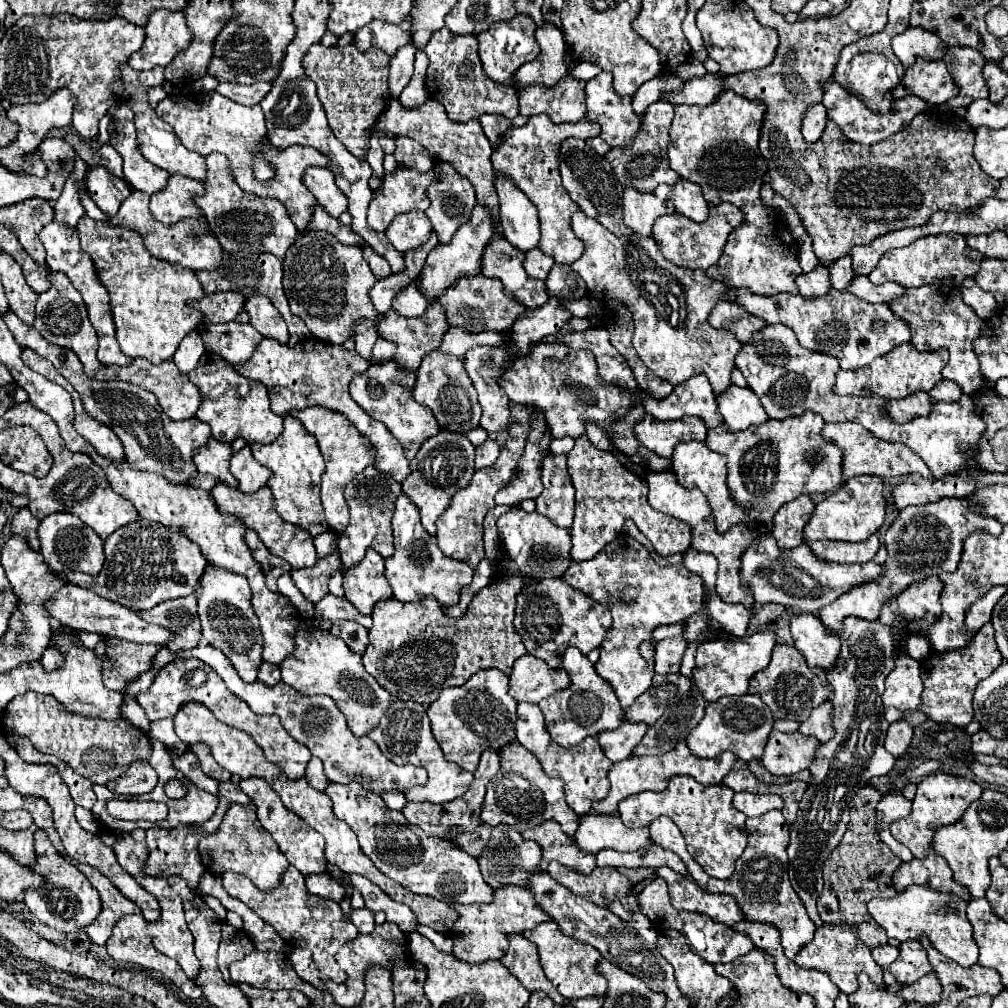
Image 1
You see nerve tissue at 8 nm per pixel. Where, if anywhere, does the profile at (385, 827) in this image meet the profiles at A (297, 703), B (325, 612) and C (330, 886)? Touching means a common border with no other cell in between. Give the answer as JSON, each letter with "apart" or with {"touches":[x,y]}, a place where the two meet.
{"A":{"touches":[359,785]},"B":"apart","C":"apart"}

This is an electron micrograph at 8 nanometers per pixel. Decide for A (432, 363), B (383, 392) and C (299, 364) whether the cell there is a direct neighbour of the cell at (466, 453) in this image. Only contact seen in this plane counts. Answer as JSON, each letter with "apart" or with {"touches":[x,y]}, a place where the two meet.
{"A":{"touches":[453,431]},"B":{"touches":[423,442]},"C":{"touches":[409,472]}}

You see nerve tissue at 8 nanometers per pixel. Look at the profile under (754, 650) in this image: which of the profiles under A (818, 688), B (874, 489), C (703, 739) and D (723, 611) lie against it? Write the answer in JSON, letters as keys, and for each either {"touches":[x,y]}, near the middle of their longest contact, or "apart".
{"A":{"touches":[762,669]},"B":"apart","C":{"touches":[728,695]},"D":{"touches":[734,634]}}

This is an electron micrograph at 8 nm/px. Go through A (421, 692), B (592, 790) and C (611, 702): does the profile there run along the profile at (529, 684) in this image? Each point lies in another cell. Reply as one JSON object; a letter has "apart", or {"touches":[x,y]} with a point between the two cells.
{"A":{"touches":[514,663]},"B":{"touches":[528,702]},"C":{"touches":[560,689]}}

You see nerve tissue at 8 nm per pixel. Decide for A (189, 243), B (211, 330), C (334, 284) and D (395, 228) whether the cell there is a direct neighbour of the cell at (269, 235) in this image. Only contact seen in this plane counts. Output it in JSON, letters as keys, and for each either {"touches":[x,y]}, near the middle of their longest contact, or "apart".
{"A":{"touches":[213,233]},"B":"apart","C":{"touches":[291,246]},"D":"apart"}

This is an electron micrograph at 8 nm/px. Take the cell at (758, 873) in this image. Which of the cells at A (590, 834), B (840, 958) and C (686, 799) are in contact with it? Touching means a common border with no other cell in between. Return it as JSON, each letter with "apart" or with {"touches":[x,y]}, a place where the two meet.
{"A":{"touches":[650,835]},"B":{"touches":[805,944]},"C":{"touches":[692,855]}}

